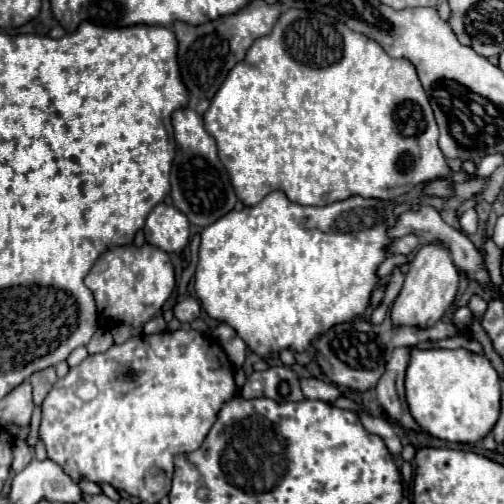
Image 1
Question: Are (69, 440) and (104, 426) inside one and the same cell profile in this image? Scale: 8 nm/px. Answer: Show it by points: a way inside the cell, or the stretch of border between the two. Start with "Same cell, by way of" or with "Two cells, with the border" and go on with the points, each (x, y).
Same cell, by way of (92, 448)

